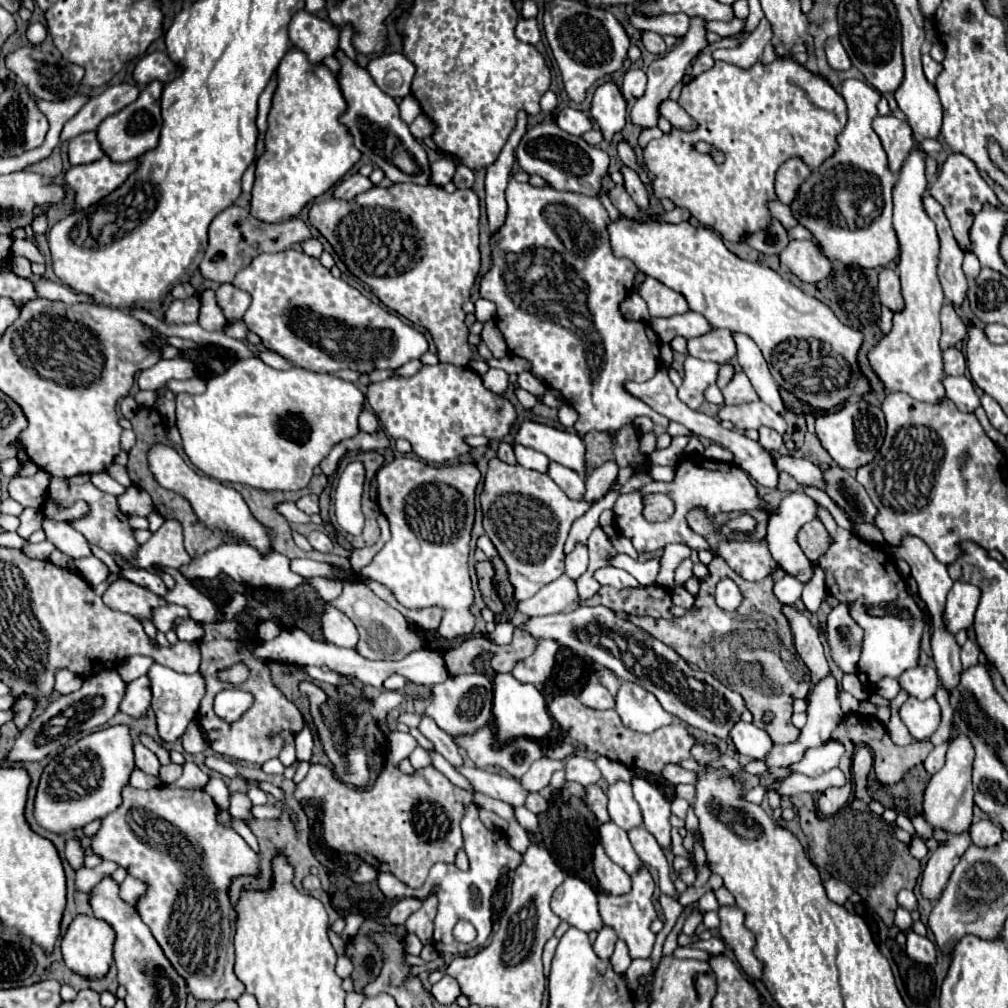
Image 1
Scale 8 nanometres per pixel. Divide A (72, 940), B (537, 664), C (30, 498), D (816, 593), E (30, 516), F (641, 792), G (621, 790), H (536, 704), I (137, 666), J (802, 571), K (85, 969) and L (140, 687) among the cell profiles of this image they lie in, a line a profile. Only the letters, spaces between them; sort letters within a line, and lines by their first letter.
A K
B
C
D
E
F
G
H
I
J
L

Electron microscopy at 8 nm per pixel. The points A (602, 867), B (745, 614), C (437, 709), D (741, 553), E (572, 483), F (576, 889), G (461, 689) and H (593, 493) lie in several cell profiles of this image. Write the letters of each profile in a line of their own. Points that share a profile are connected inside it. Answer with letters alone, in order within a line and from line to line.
A
B
C G
D
E
F
H

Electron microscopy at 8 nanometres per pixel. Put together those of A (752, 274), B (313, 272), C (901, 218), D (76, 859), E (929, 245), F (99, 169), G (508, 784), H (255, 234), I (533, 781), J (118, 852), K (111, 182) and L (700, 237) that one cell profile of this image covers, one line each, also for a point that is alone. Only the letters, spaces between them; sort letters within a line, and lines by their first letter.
A L
B
C E
D
F K
G
H
I
J

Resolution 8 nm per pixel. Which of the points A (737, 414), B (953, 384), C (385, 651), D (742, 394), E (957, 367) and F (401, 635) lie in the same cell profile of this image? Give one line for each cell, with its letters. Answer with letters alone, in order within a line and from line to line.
A
B
C F
D
E

